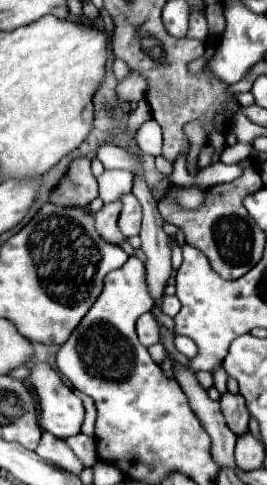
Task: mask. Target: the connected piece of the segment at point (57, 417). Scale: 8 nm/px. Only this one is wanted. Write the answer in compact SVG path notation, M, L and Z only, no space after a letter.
M38 364L32 366L30 380L42 408L40 426L62 440L80 434L84 422L82 400L60 380L60 376L48 364Z

